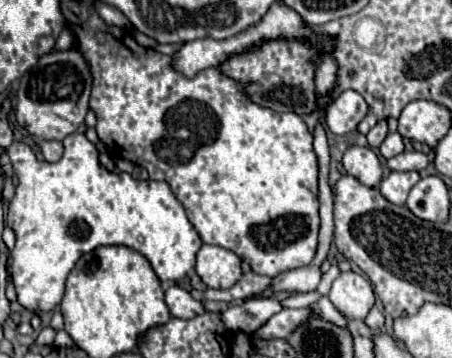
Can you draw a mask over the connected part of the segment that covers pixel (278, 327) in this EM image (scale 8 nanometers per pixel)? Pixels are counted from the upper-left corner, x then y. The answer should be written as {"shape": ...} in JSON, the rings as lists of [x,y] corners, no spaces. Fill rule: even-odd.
{"shape":[[[298,308],[298,310],[280,310],[278,314],[274,314],[268,322],[264,322],[258,330],[256,330],[256,338],[262,340],[276,340],[276,338],[288,338],[292,334],[292,330],[296,330],[304,320],[308,320],[310,316],[310,308]]]}

